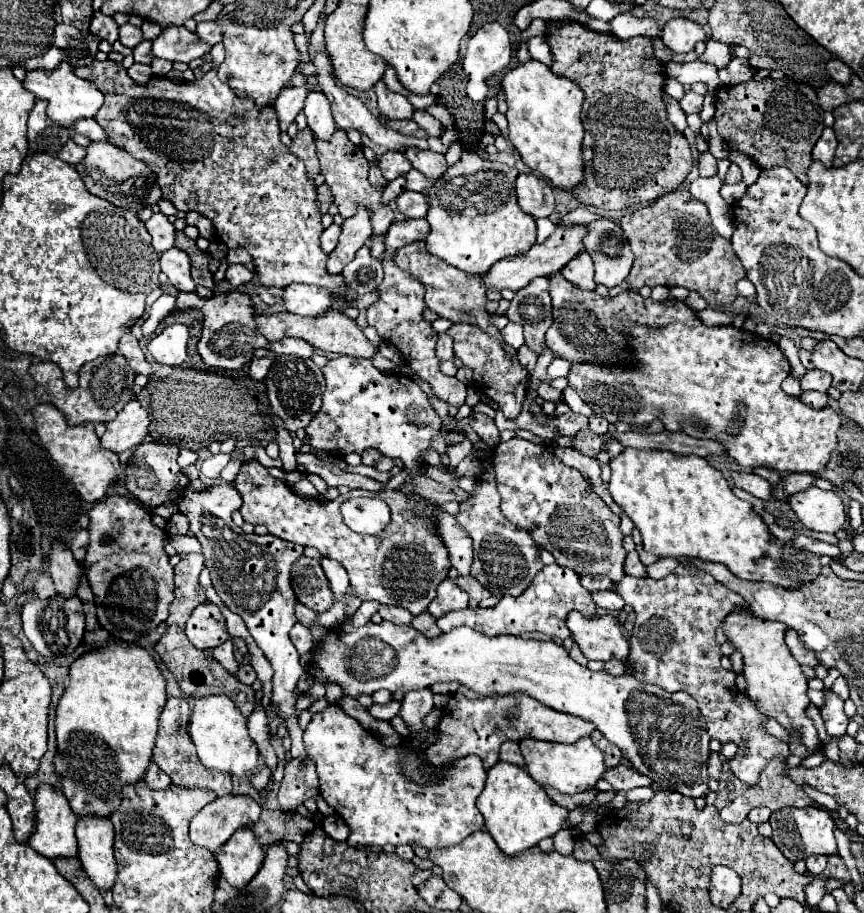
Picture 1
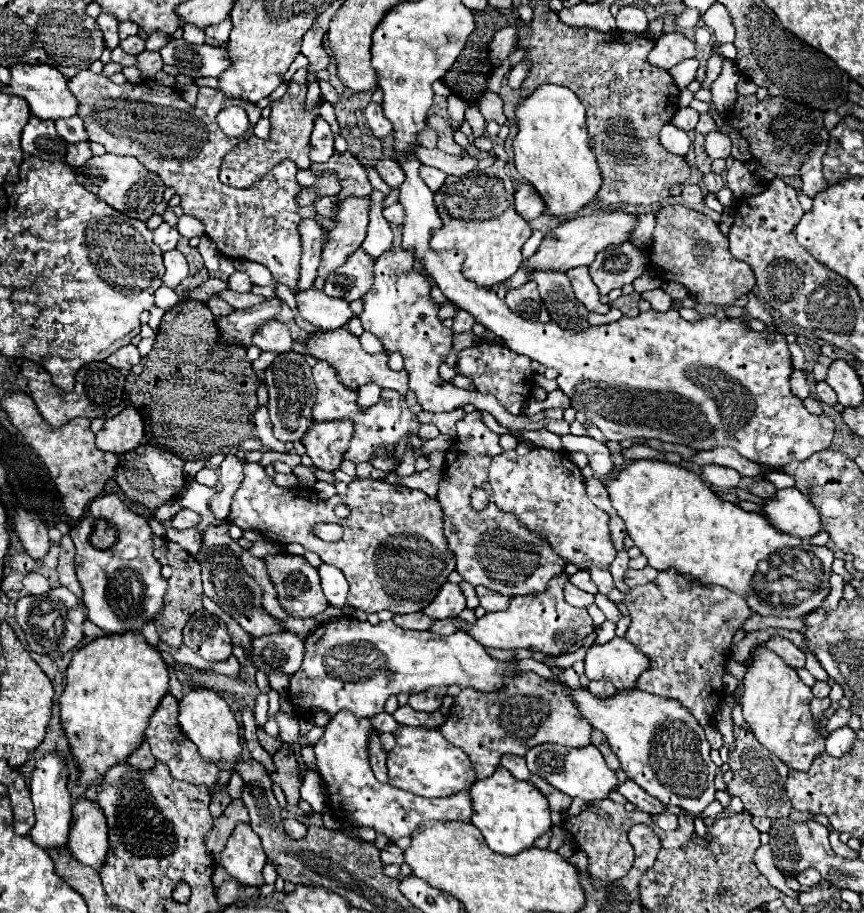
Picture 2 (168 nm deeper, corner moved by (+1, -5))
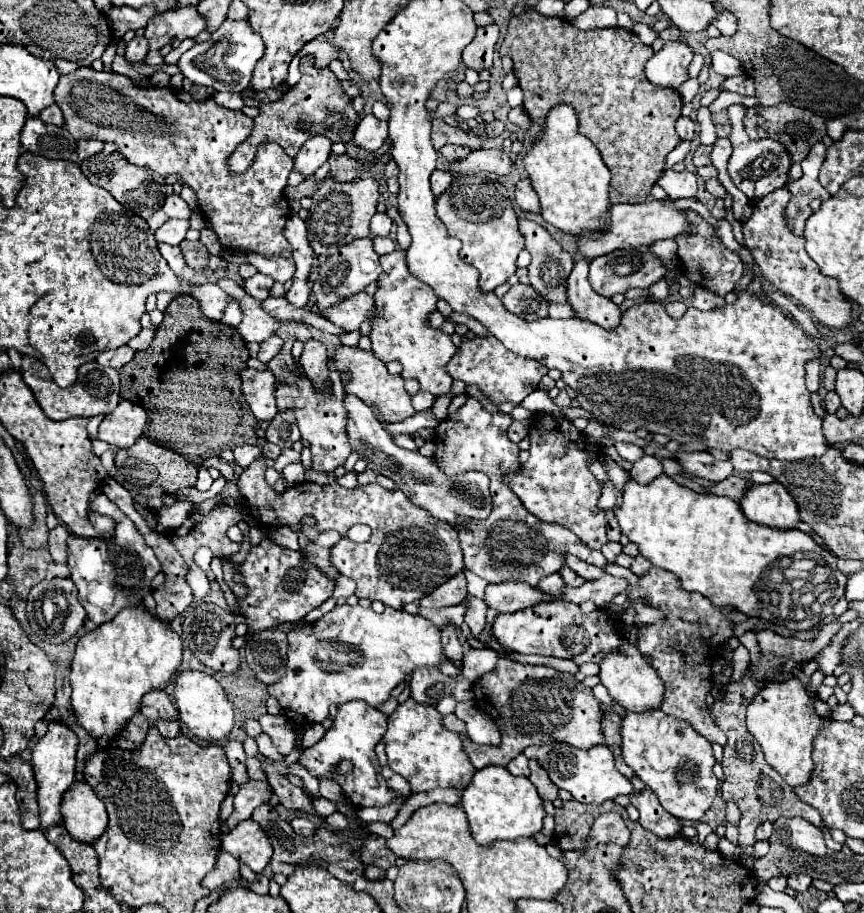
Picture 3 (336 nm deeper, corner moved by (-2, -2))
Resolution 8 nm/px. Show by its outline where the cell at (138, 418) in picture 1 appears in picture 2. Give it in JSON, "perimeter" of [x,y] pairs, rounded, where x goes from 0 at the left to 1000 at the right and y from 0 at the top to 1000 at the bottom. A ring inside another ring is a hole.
{"perimeter":[[[145,446],[138,455],[122,459],[119,470],[112,474],[112,490],[128,496],[147,496],[163,487],[168,474],[166,457],[156,446]]]}

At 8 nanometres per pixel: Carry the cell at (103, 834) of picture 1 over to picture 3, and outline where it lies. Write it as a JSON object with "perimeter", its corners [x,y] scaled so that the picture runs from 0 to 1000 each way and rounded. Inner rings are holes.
{"perimeter":[[[86,857],[81,861],[72,872],[69,889],[81,916],[100,924],[106,924],[125,903],[123,883],[111,874],[109,865],[100,857]]]}

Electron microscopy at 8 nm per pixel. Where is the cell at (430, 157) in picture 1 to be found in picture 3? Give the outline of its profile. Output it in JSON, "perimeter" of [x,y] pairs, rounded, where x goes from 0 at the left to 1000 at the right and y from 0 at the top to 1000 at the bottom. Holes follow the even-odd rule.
{"perimeter":[[[502,186],[500,193],[498,193],[498,202],[500,202],[500,210],[502,210],[502,215],[507,217],[509,212],[514,212],[516,206],[521,204],[521,199],[523,199],[523,191],[521,191],[521,188]]]}

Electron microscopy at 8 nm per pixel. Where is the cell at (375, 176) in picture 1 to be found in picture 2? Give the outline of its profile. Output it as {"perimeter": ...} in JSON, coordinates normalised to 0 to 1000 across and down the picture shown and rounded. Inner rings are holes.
{"perimeter":[[[432,207],[429,214],[427,214],[427,220],[429,220],[429,231],[427,231],[427,238],[429,238],[429,244],[427,244],[427,251],[425,251],[425,260],[420,264],[420,273],[432,281],[436,284],[443,275],[453,273],[453,266],[455,266],[455,253],[453,253],[453,246],[450,242],[443,238],[443,222],[446,222],[448,214],[441,211],[439,207]]]}

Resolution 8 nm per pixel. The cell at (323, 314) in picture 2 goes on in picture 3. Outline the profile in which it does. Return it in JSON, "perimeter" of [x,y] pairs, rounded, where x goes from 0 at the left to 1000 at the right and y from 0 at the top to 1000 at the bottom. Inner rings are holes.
{"perimeter":[[[417,320],[407,326],[403,326],[403,329],[396,329],[391,335],[384,335],[375,344],[382,353],[400,359],[403,364],[414,361],[421,350],[428,350],[435,344],[433,324],[428,324],[424,320]]]}

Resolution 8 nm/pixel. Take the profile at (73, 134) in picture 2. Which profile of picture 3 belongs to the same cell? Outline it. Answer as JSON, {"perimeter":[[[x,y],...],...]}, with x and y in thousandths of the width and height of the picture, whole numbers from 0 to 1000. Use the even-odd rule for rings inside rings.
{"perimeter":[[[56,116],[53,120],[49,120],[49,125],[44,125],[44,129],[53,136],[65,136],[65,138],[74,136],[74,129],[72,129],[72,123],[67,116]]]}

